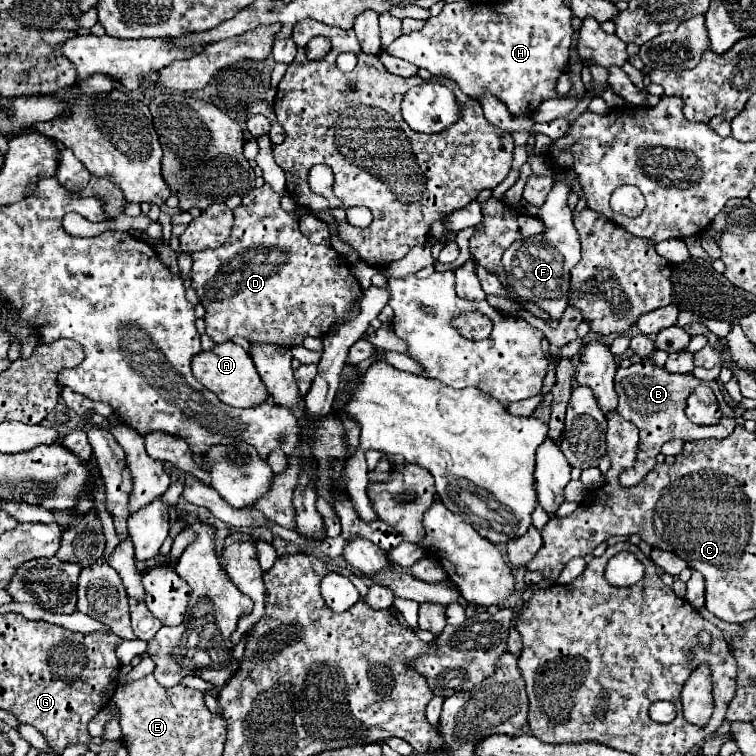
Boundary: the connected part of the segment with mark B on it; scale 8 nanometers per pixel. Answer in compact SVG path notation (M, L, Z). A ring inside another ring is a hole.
M646 358L638 364L632 364L630 368L618 368L616 372L616 392L618 392L618 414L636 424L638 432L640 432L640 446L638 446L638 456L636 456L636 464L632 468L626 468L620 474L620 484L624 488L636 486L644 480L644 476L654 468L656 464L656 456L660 454L660 448L664 442L672 440L672 438L680 438L680 440L724 440L726 436L732 434L736 420L734 420L734 410L724 402L718 382L712 380L708 382L708 386L714 390L720 410L722 410L722 420L716 426L698 426L692 424L690 420L686 420L684 416L684 404L688 394L702 384L702 380L694 378L694 374L672 374L666 372L666 368L658 368L654 364L652 358Z

